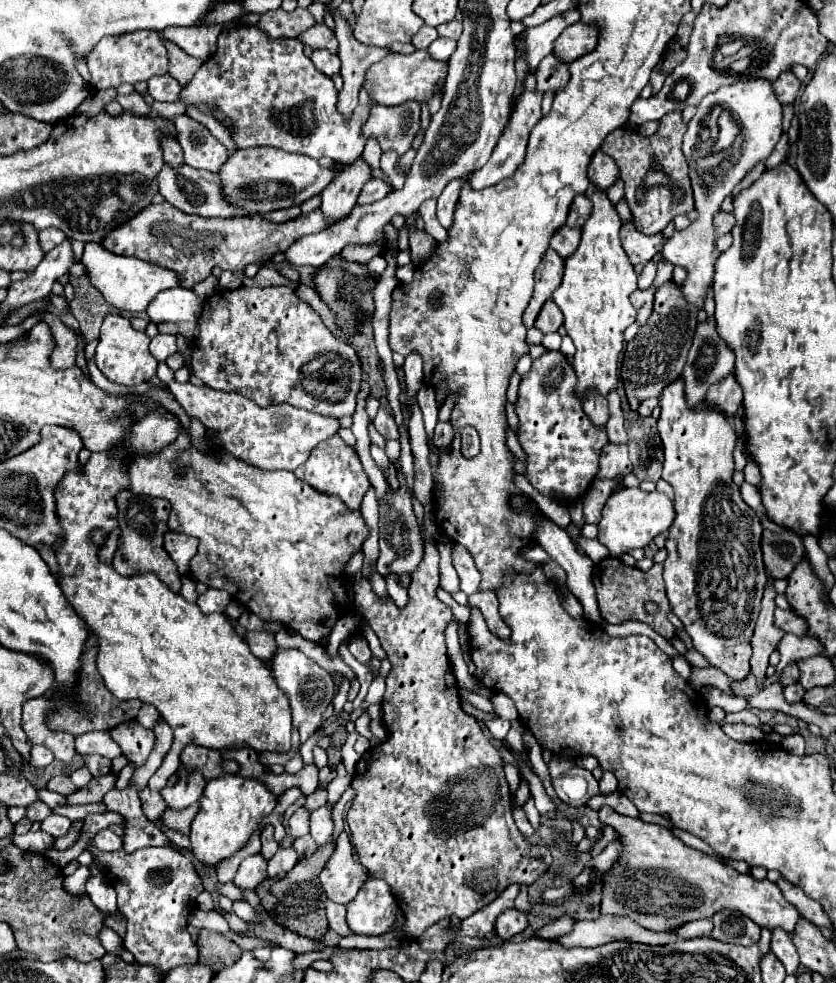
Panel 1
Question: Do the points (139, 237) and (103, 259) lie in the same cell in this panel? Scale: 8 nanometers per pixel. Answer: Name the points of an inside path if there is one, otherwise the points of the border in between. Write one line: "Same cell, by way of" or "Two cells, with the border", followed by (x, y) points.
Two cells, with the border (102, 244), (108, 251), (116, 253), (116, 255), (138, 257), (138, 259), (143, 259), (160, 267), (178, 272), (179, 276), (183, 279), (182, 286)

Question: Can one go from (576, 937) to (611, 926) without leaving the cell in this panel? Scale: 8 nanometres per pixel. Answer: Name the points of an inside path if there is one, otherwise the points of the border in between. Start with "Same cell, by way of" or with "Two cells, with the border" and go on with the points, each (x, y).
Same cell, by way of (594, 932)

